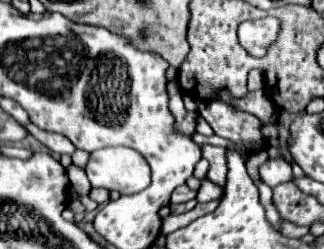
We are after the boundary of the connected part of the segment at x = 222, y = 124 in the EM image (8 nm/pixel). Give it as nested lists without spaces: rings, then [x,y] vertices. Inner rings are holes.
[[[220,101],[200,103],[198,111],[218,137],[234,141],[238,149],[244,153],[252,153],[248,145],[250,141],[262,141],[262,135],[260,135],[262,123],[250,113],[234,111],[226,103],[220,103]]]

